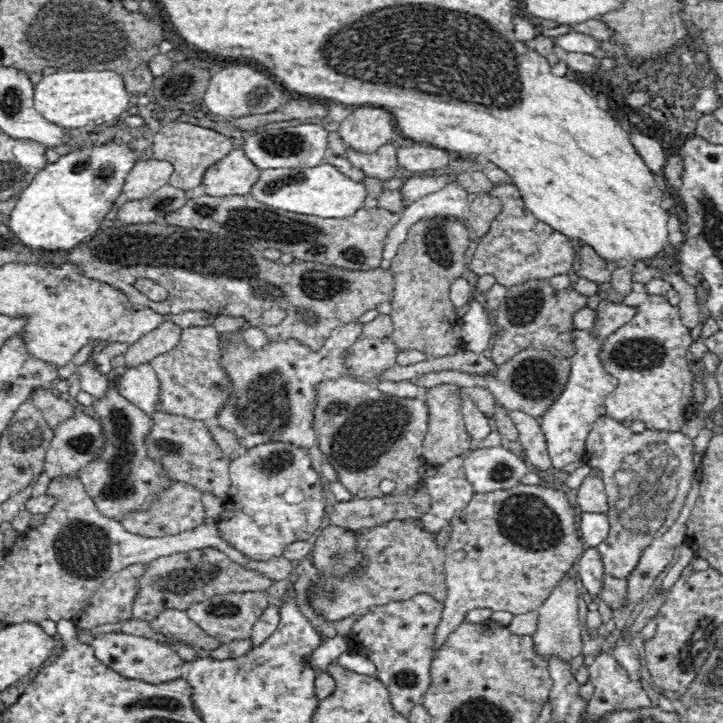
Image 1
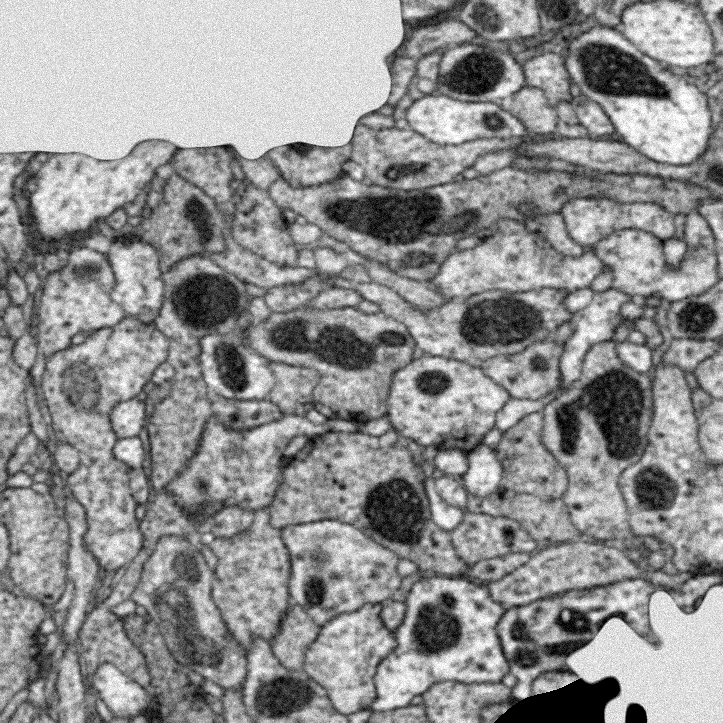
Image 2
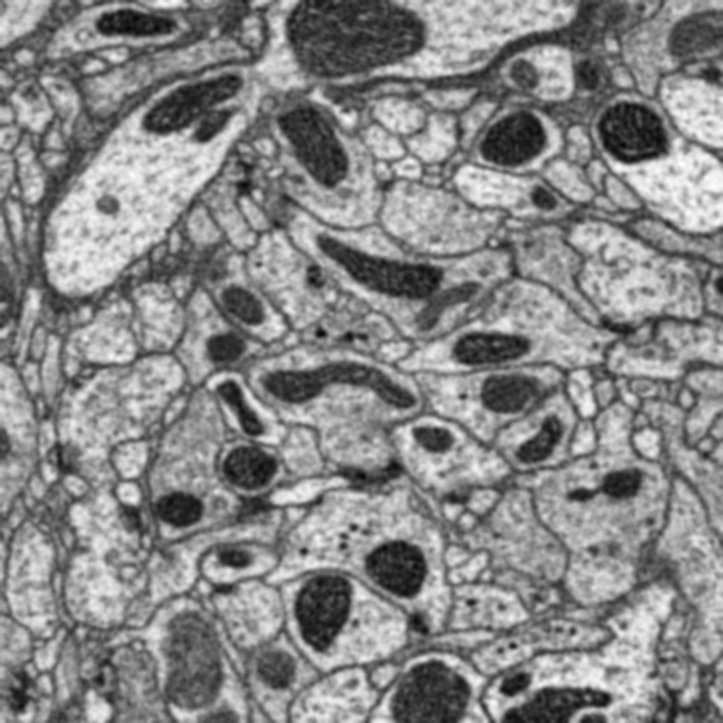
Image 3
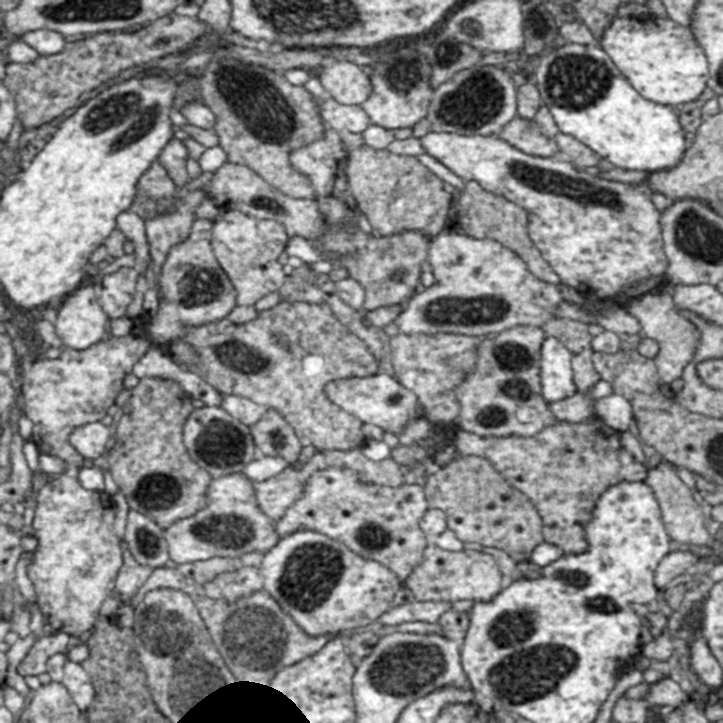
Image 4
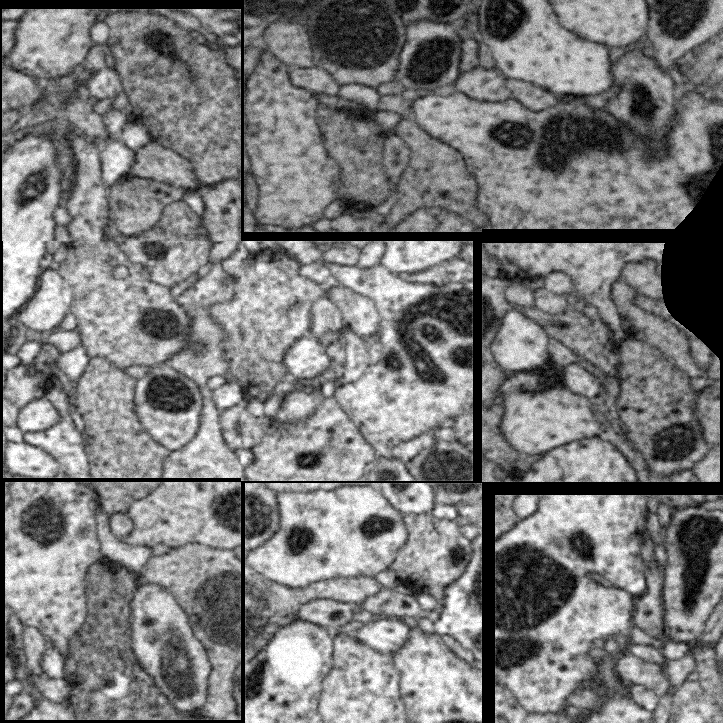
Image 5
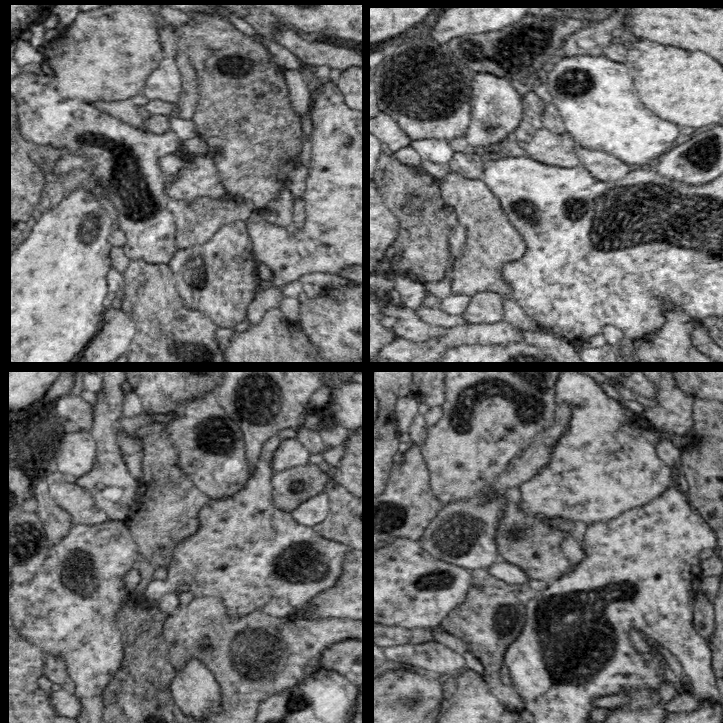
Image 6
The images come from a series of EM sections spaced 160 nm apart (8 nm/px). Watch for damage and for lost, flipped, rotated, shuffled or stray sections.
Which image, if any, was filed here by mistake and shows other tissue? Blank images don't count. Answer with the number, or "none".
none

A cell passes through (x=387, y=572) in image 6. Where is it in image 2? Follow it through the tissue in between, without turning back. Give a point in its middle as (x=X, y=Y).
(x=335, y=570)

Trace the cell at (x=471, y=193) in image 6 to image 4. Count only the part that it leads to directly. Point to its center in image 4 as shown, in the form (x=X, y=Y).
(x=479, y=214)

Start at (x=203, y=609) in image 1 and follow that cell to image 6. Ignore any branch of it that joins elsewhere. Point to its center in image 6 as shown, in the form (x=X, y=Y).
(x=494, y=616)

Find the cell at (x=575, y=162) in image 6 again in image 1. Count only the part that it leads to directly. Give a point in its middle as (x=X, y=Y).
(x=233, y=176)

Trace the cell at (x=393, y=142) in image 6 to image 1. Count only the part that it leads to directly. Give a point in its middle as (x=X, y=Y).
(x=413, y=157)

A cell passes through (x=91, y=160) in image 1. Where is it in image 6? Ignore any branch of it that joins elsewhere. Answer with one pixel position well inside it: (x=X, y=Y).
(x=598, y=106)

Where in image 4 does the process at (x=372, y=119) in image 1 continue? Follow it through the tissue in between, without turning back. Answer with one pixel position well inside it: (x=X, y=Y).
(x=347, y=83)

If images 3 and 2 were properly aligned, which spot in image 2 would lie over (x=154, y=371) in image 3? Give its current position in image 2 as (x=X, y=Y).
(x=134, y=328)

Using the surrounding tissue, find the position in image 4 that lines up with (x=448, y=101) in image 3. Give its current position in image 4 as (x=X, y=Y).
(x=403, y=68)

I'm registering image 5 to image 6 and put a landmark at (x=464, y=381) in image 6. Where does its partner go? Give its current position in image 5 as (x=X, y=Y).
(x=391, y=319)

